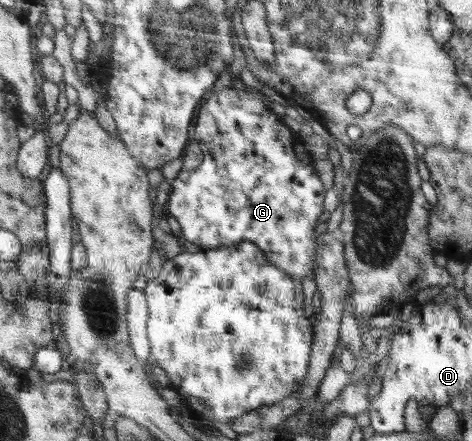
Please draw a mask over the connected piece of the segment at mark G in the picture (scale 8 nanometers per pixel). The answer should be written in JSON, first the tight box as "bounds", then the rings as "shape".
{"bounds":[165,84,324,279],"shape":[[[234,84],[218,91],[212,92],[208,96],[205,103],[201,105],[196,118],[196,127],[193,128],[193,140],[199,144],[200,150],[203,152],[202,162],[194,168],[194,170],[182,169],[177,178],[174,178],[171,183],[169,198],[166,202],[165,213],[174,216],[181,226],[181,234],[184,240],[196,244],[201,249],[212,249],[218,245],[232,245],[234,243],[242,243],[244,241],[255,244],[258,248],[264,251],[264,255],[268,256],[270,263],[276,264],[276,267],[288,271],[294,279],[304,279],[304,277],[314,278],[314,257],[316,257],[316,239],[314,238],[314,226],[318,222],[318,216],[324,212],[322,204],[324,204],[324,186],[318,178],[318,174],[314,172],[312,164],[308,168],[308,162],[300,162],[300,160],[308,160],[302,144],[296,144],[296,136],[284,128],[284,124],[280,122],[278,114],[274,114],[266,104],[264,104],[264,96],[260,94],[258,88],[244,86],[244,90],[236,89]]]}

